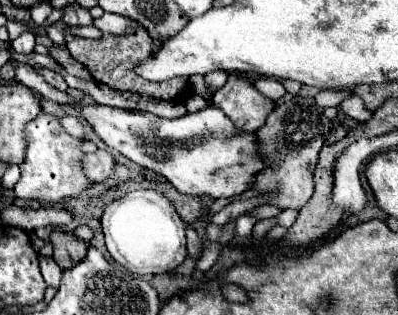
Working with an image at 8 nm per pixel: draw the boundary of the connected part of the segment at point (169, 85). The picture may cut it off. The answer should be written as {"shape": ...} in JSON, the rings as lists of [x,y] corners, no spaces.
{"shape":[[[139,27],[135,33],[131,35],[105,35],[105,39],[97,41],[97,39],[75,39],[73,41],[73,55],[77,57],[79,63],[83,63],[89,73],[93,75],[93,79],[97,83],[103,83],[115,91],[131,91],[131,93],[139,93],[139,95],[147,95],[147,97],[153,97],[153,99],[159,99],[159,101],[183,101],[185,97],[181,97],[185,91],[191,89],[189,85],[189,79],[187,77],[177,77],[177,79],[169,79],[169,81],[147,81],[147,79],[141,79],[137,73],[135,73],[135,67],[149,59],[153,53],[155,53],[155,43],[153,39],[149,37],[149,33]]]}

